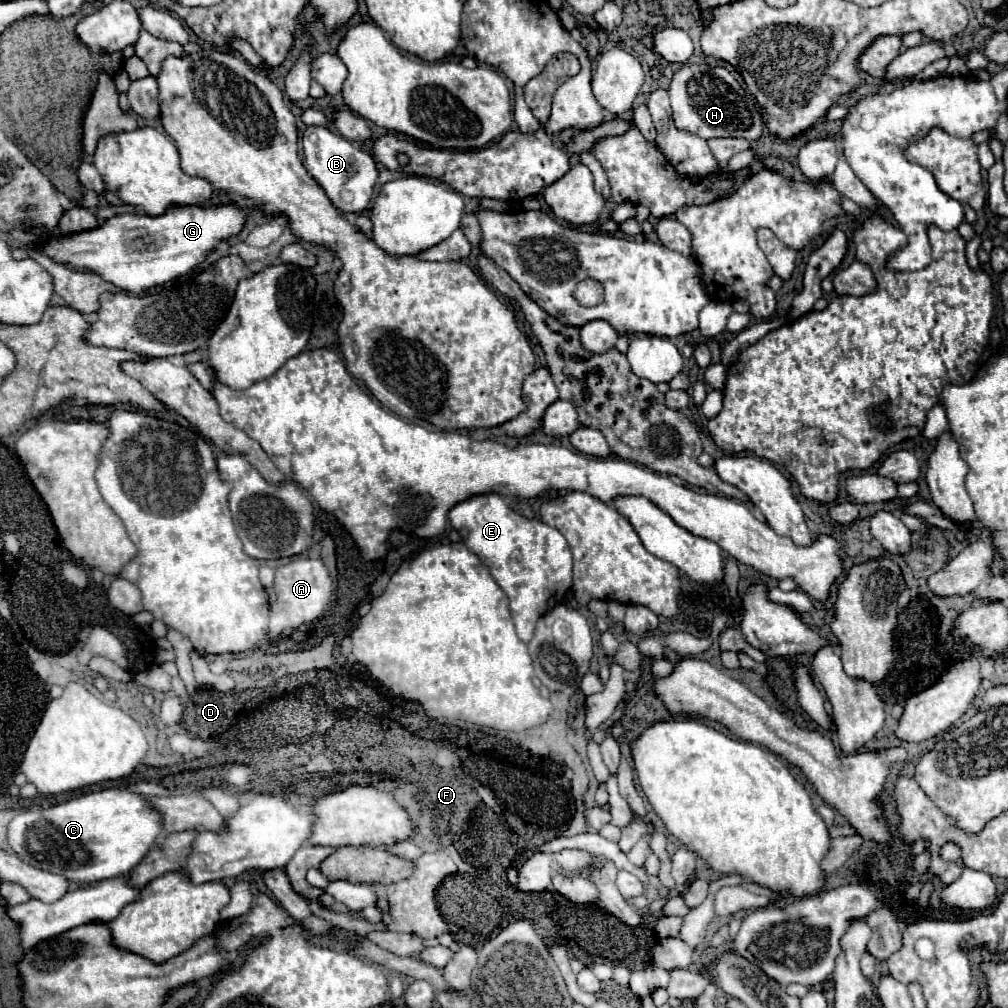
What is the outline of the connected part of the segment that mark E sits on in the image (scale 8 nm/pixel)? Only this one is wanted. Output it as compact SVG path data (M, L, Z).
M492 492L476 494L454 504L448 516L460 532L462 542L484 562L508 596L516 634L522 642L528 642L534 634L536 620L552 606L558 606L572 586L572 554L566 538L542 520L516 514Z

